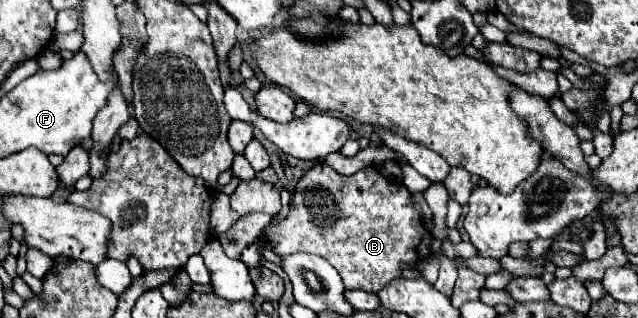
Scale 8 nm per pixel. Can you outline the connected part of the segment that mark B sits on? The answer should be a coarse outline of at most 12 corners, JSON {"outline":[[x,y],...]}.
{"outline":[[320,161],[276,255],[320,255],[348,289],[378,293],[430,255],[410,191],[376,167]]}

